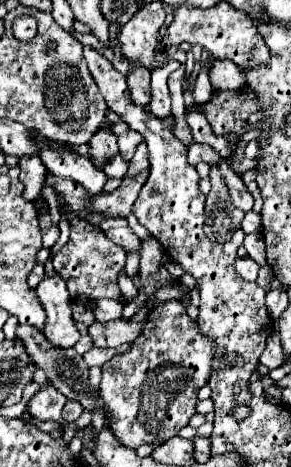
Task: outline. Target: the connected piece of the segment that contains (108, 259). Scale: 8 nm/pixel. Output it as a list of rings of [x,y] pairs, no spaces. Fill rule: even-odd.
[[[60,209],[60,213],[66,213],[70,217],[72,231],[70,231],[70,241],[54,257],[54,269],[60,271],[60,277],[66,281],[72,301],[74,303],[94,303],[102,297],[120,299],[118,273],[124,269],[126,251],[120,245],[112,243],[96,225],[90,225],[84,219],[70,215],[66,209]]]

